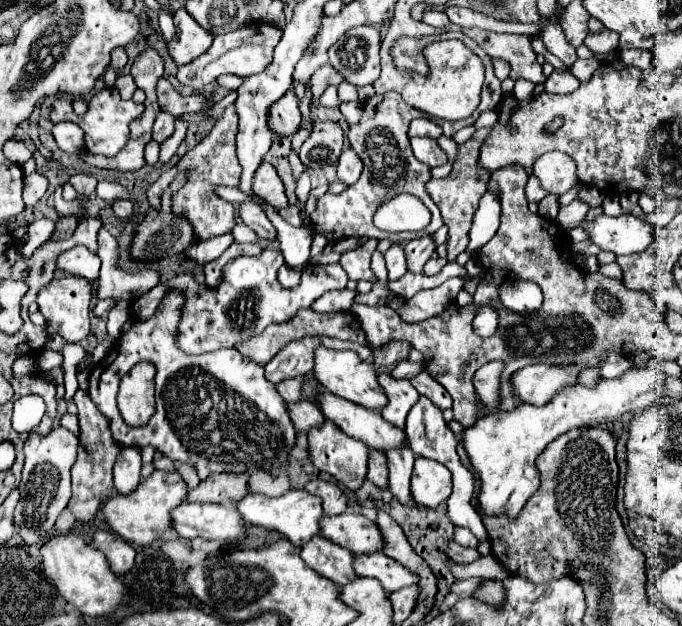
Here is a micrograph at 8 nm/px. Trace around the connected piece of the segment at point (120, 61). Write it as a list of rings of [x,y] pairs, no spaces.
[[[115,48],[113,52],[111,52],[111,68],[117,72],[117,74],[121,74],[123,72],[123,68],[125,68],[125,64],[127,64],[127,54],[125,54],[125,50],[123,48]]]

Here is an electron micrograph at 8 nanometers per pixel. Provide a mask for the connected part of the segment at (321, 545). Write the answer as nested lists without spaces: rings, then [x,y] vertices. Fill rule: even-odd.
[[[321,536],[311,538],[307,546],[301,548],[301,558],[323,578],[343,586],[355,578],[353,572],[353,556],[349,550],[327,542]]]

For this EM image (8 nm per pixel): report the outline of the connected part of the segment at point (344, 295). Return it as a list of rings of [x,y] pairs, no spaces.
[[[331,290],[327,294],[323,294],[311,308],[317,312],[337,312],[337,310],[351,310],[355,294],[351,294],[351,290]]]

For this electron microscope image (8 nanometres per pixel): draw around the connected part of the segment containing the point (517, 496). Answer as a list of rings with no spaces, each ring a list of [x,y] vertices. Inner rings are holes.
[[[631,368],[621,378],[603,378],[595,388],[565,388],[545,406],[521,404],[511,412],[497,412],[493,416],[481,418],[475,426],[463,430],[459,440],[481,480],[481,488],[477,494],[479,512],[487,516],[515,518],[521,512],[523,504],[539,488],[539,470],[535,466],[535,460],[549,442],[571,428],[599,426],[601,422],[615,420],[625,412],[641,412],[643,408],[649,408],[663,396],[663,380],[665,374],[653,368]]]

